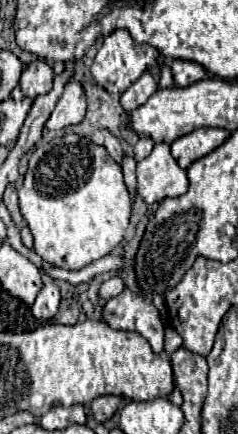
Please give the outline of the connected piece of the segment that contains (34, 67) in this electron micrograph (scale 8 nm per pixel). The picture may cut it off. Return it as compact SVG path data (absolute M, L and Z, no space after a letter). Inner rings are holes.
M43 60L31 62L21 74L19 86L27 98L37 98L41 94L47 94L49 88L53 88L53 68Z

